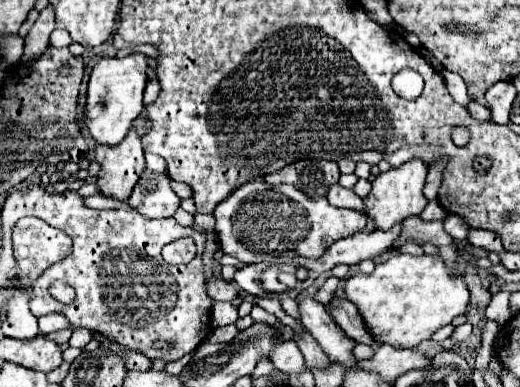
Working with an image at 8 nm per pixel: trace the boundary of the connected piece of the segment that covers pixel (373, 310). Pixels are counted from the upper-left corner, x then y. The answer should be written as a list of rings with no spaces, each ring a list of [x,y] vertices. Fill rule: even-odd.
[[[392,255],[388,261],[378,263],[372,275],[356,273],[344,281],[346,299],[358,305],[366,329],[374,333],[378,343],[388,343],[394,347],[414,349],[424,339],[452,323],[456,315],[466,313],[470,293],[464,283],[464,277],[450,277],[444,261],[436,255]]]

